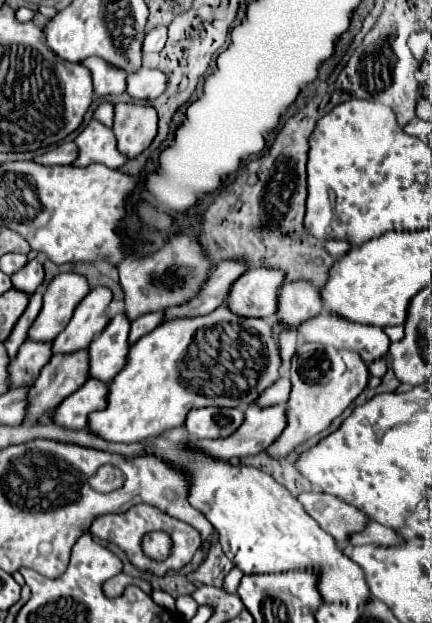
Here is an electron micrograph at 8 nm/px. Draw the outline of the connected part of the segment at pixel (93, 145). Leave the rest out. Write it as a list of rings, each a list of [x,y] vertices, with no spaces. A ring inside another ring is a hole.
[[[95,119],[89,121],[89,125],[79,133],[75,143],[79,147],[79,157],[75,165],[85,167],[91,163],[103,163],[111,169],[119,169],[129,161],[127,155],[121,155],[121,151],[117,151],[117,139],[113,135],[113,129],[97,123]]]

